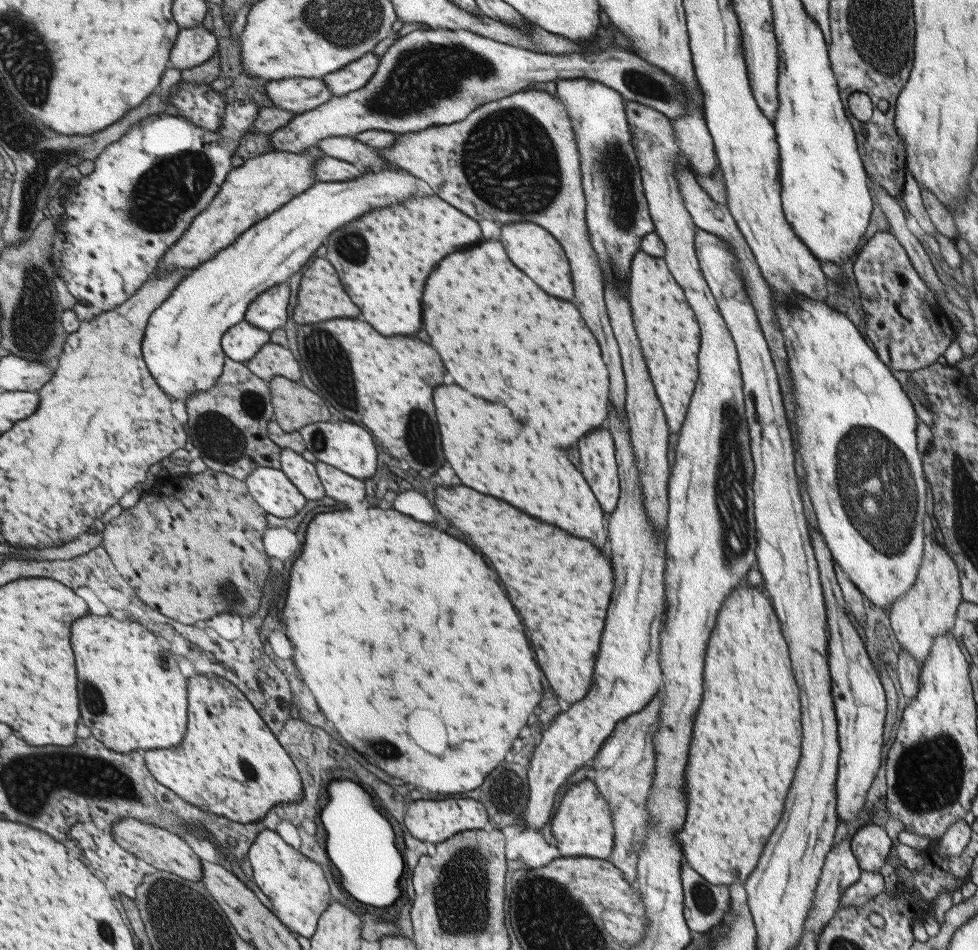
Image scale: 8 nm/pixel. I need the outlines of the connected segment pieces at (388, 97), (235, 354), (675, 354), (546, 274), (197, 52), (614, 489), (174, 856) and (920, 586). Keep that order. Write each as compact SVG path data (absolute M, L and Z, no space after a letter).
M467 29L413 30L394 40L379 58L379 66L364 87L347 96L332 98L296 117L273 133L273 150L297 152L332 137L351 137L365 130L417 132L435 124L463 120L477 106L485 106L519 92L531 82L587 79L615 89L627 102L643 104L669 119L686 112L688 102L681 88L663 73L619 45L589 53L536 53L503 44Z
M246 318L225 332L222 348L227 357L240 363L253 359L272 340L271 333Z
M638 250L633 255L632 262L630 264L630 271L628 274L628 292L629 292L629 306L633 308L633 328L637 328L637 340L641 340L641 352L645 352L645 364L649 364L649 376L653 376L653 388L657 388L657 400L661 402L661 410L665 416L665 424L671 432L677 433L681 430L681 423L685 419L685 411L689 405L689 396L691 396L691 390L693 390L693 382L697 379L697 348L699 348L699 328L697 328L697 322L695 322L694 312L689 310L689 304L684 296L684 290L676 283L672 273L668 270L668 265L665 264L665 260L662 257L653 257L645 252Z
M503 224L501 234L497 238L501 244L505 244L505 252L509 252L509 260L525 272L525 276L533 276L533 282L543 290L549 292L549 296L557 296L563 300L569 300L573 296L571 292L572 270L569 268L568 257L560 242L537 224Z
M202 24L181 29L177 42L173 45L170 66L180 71L204 64L219 49L217 35Z
M597 430L587 434L577 446L585 480L589 480L589 488L593 488L601 508L610 513L620 498L619 466L612 435L607 430Z
M135 818L121 820L113 828L116 840L121 847L129 849L135 856L139 856L148 864L157 868L159 871L172 872L193 882L204 880L204 870L202 858L193 850L188 842L180 837L177 833L169 829L158 827L157 825L147 824Z
M929 530L925 534L923 560L920 562L915 583L909 587L909 591L905 591L905 595L897 597L888 610L890 627L898 642L898 647L909 652L919 668L929 654L929 647L933 646L933 639L949 633L947 628L954 626L955 608L961 602L957 568L951 556L945 552L938 536L932 532L933 530Z

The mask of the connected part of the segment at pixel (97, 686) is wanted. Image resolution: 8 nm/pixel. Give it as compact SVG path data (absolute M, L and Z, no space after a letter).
M89 614L73 624L73 650L77 652L77 674L81 676L81 718L107 748L115 752L171 748L183 742L189 718L188 679L177 656L154 630L135 620Z

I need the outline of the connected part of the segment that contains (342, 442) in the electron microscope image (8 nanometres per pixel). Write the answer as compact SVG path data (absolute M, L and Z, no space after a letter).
M329 420L309 424L300 432L303 434L303 440L307 442L307 450L312 452L319 461L333 465L359 480L370 478L375 472L375 446L369 432L365 432L363 428L349 422Z

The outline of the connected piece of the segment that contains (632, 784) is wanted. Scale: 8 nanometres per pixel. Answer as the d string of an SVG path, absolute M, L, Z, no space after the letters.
M653 698L643 710L626 716L616 723L612 734L605 739L597 751L591 767L591 780L597 786L597 792L609 804L612 813L613 852L607 860L616 865L630 885L637 877L637 851L645 839L649 812L645 810L645 799L649 798L649 785L655 778L655 758L653 733L657 729L661 698Z

